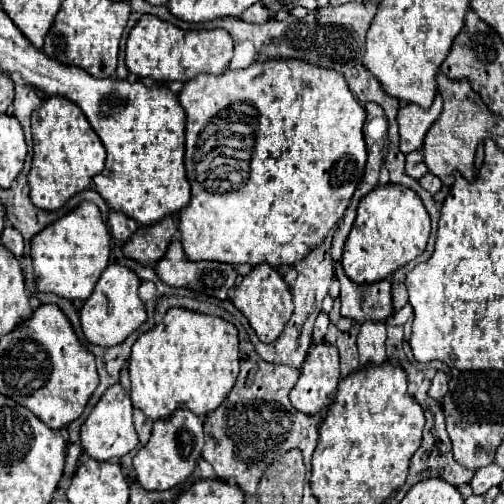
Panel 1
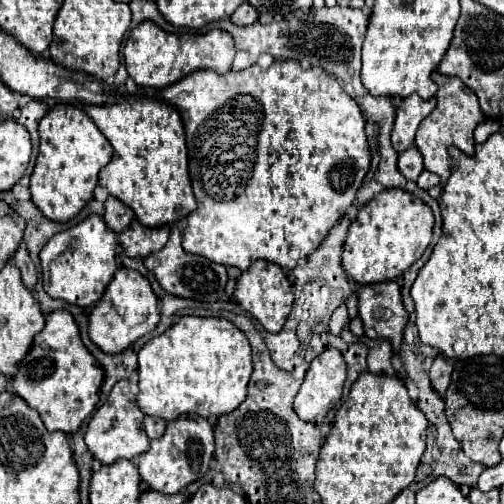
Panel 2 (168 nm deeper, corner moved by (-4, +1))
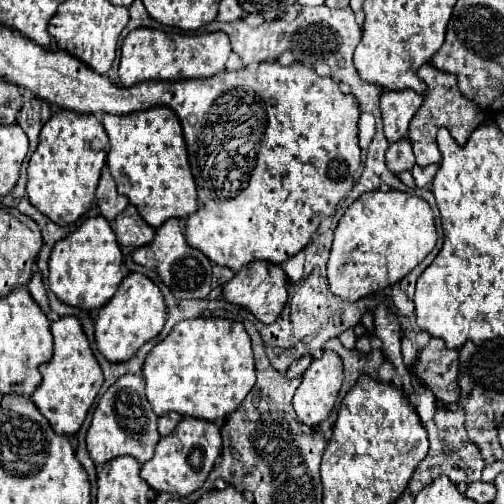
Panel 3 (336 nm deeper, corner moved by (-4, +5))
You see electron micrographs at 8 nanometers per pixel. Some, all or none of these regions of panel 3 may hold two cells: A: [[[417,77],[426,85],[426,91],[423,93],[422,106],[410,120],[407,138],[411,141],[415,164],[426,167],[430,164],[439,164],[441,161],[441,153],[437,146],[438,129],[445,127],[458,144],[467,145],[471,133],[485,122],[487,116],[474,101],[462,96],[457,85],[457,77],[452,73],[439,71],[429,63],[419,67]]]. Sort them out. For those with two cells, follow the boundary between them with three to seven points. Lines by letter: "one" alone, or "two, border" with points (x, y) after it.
A: one

